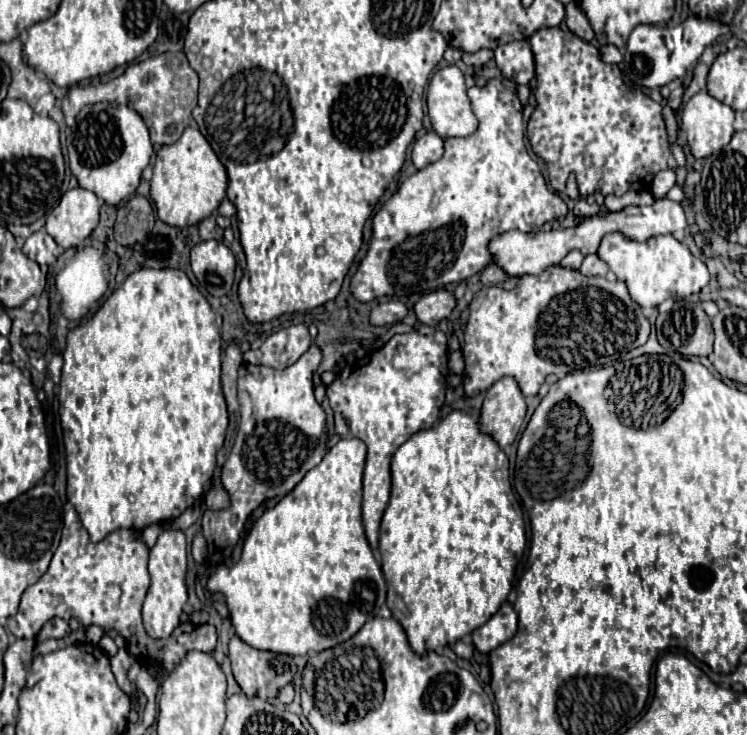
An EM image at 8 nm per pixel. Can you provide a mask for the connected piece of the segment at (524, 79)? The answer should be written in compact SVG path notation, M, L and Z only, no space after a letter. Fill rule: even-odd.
M526 40L510 42L494 50L494 60L504 78L514 78L516 84L528 84L534 78L534 56Z

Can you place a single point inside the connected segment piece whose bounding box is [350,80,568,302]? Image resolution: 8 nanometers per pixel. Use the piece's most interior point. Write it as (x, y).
(435, 229)

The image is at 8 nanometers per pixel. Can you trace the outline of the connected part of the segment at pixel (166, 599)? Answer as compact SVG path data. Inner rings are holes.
M164 530L156 544L150 548L150 560L148 560L148 572L150 572L150 588L144 600L142 618L144 628L154 638L166 638L172 634L172 630L180 624L180 614L184 612L184 604L188 600L188 586L184 582L186 578L186 536L182 530Z

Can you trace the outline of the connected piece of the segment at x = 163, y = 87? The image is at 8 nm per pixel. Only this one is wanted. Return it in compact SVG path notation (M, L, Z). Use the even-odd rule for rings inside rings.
M164 52L158 56L152 56L144 62L130 64L124 74L116 76L110 82L100 84L76 84L70 86L66 96L62 98L62 112L64 116L76 116L84 106L96 104L96 102L110 102L110 104L122 104L132 110L136 110L144 124L150 130L150 138L154 144L174 144L184 128L192 124L192 108L196 104L198 94L198 76L190 68L188 58L184 52Z

